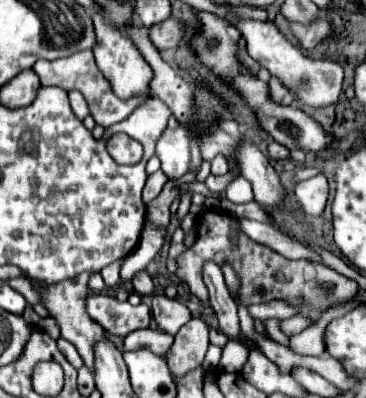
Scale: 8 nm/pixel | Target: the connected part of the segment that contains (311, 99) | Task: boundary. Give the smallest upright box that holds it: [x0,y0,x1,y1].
[233,17,339,107]

